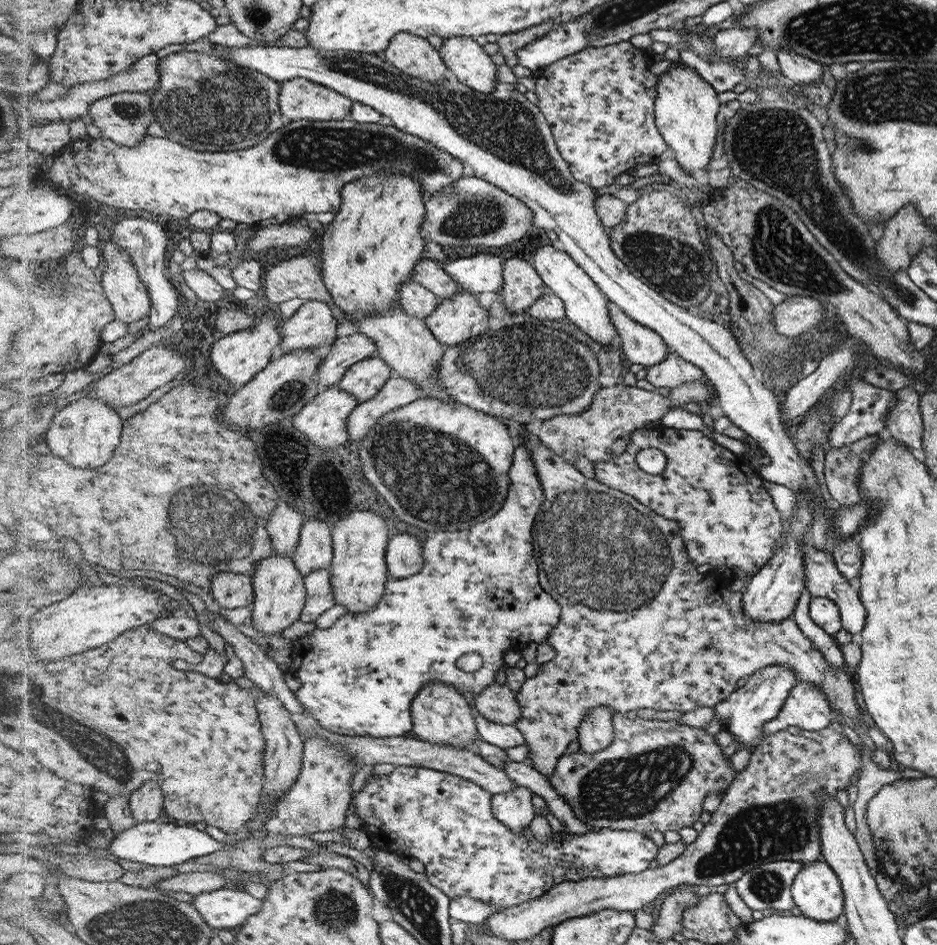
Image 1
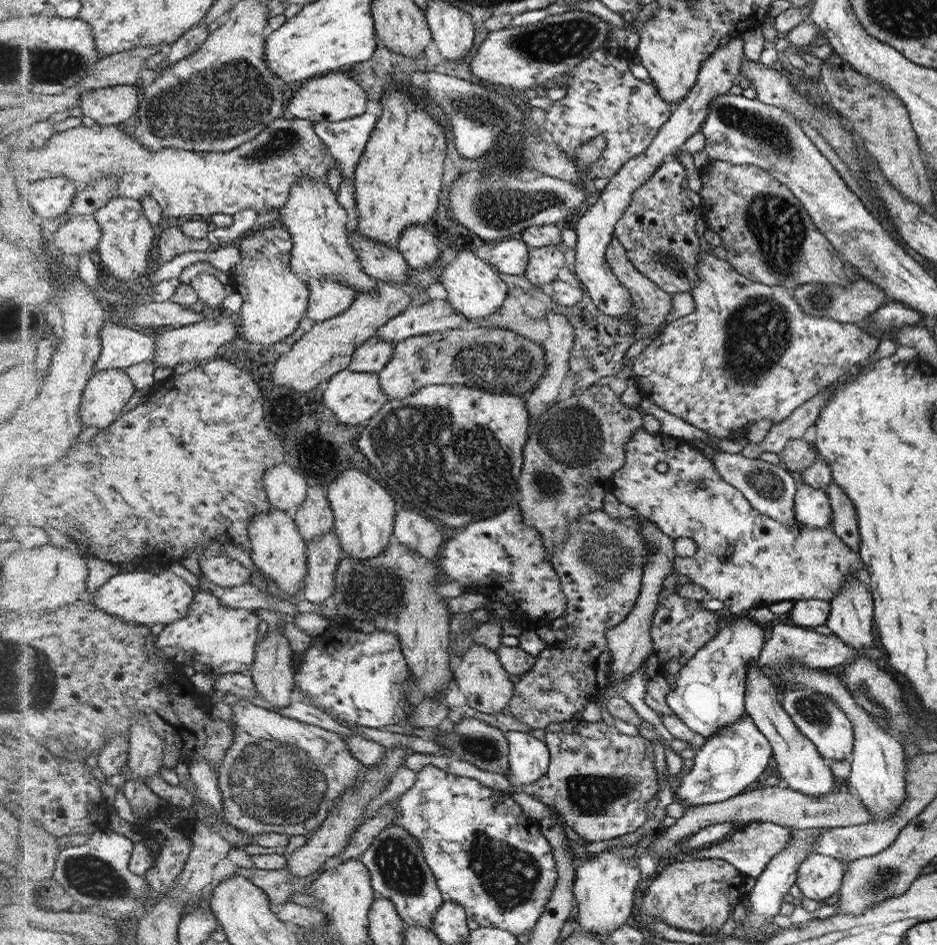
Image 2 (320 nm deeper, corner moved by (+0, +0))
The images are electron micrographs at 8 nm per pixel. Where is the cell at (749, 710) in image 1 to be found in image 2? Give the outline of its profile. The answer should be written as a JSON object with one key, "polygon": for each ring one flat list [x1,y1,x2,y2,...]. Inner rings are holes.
{"polygon":[[745,714,740,720,717,730,697,749,690,772,674,782,673,799,687,808,720,803,742,795,745,790,757,785,760,774,770,764,773,751,767,737,756,728,749,715]]}

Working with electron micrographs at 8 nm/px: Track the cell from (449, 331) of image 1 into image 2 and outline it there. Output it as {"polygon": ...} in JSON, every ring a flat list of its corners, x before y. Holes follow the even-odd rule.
{"polygon":[[469,248,458,251,456,259,442,271,440,280,448,293,446,300,456,309,456,312,478,322,498,312,507,296,508,287,498,277,498,270,492,264,480,259,474,250,474,248]]}

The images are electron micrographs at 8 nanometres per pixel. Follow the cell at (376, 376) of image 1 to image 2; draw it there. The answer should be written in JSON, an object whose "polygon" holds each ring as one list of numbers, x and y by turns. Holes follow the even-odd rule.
{"polygon":[[373,336,362,347,357,348,354,359,347,370,350,370,350,372,378,374,391,361,393,355,394,344,378,340]]}

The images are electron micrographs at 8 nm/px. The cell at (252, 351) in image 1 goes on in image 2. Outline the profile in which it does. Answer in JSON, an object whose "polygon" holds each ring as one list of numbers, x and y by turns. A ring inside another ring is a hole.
{"polygon":[[279,223,255,229,245,237,238,250,242,260,230,274,229,284,245,298,243,312,239,315,242,336,248,342,262,346,280,344,298,328,298,322,309,307,308,286,294,274,291,267,291,232]]}

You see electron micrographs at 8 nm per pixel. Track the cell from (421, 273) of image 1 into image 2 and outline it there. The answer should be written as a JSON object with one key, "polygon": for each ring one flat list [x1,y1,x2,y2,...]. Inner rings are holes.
{"polygon":[[413,224,403,230,396,249,410,267,420,270,438,262,441,243,424,225]]}

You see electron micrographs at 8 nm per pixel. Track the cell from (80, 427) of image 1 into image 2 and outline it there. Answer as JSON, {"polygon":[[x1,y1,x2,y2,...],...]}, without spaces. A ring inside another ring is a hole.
{"polygon":[[122,368,102,370,95,374,86,389,82,403,82,422,103,431,122,418,124,408,136,394,136,384]]}

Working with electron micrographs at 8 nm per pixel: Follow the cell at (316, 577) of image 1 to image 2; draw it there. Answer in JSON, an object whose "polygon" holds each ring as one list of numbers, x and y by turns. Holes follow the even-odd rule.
{"polygon":[[334,532,307,541,307,575,303,580,301,598,316,604,329,603,335,587,334,573,344,556,338,535]]}

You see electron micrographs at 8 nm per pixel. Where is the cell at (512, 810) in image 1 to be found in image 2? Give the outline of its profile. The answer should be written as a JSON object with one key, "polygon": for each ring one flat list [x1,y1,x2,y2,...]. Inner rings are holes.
{"polygon":[[506,731,510,786,521,790,522,785,535,783,543,778,550,766,551,751,542,734]]}

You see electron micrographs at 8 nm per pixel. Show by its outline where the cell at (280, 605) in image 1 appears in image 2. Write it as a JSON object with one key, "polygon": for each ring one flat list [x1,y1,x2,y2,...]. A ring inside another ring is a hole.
{"polygon":[[282,509,259,514,250,526,251,558,267,578,272,578,286,595,294,596,307,575,307,541,301,535,294,516]]}

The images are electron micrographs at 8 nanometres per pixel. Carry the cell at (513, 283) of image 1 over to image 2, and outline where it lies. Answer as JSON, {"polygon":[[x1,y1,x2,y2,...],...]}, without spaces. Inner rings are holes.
{"polygon":[[564,243,529,249,528,254,525,278,540,288,549,289,558,278,558,271,564,266,566,256]]}

